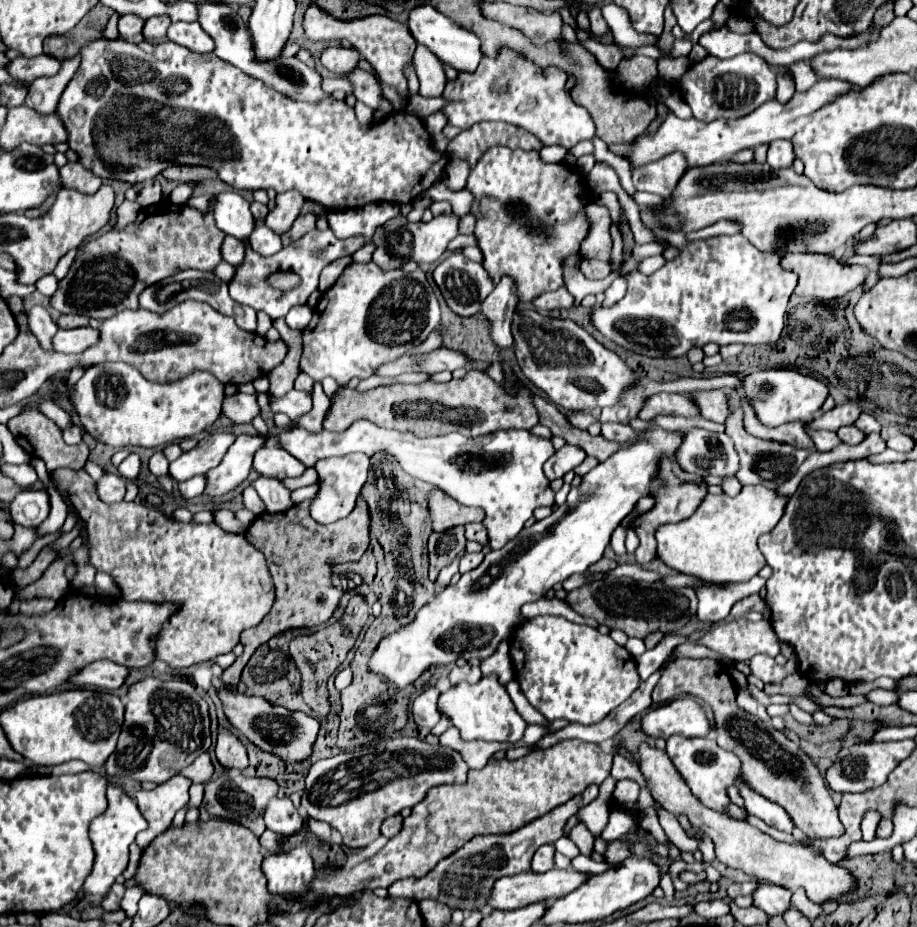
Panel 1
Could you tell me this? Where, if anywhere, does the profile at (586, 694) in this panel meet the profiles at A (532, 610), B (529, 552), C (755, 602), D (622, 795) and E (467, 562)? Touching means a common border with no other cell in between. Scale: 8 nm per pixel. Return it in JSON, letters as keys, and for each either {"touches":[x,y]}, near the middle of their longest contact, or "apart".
{"A":{"touches":[563,617]},"B":{"touches":[515,630]},"C":"apart","D":"apart","E":"apart"}

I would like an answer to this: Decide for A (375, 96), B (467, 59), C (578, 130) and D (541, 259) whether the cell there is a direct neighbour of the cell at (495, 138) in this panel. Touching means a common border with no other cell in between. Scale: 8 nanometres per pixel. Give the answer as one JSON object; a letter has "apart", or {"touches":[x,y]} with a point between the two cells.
{"A":"apart","B":"apart","C":{"touches":[508,123]},"D":{"touches":[504,146]}}

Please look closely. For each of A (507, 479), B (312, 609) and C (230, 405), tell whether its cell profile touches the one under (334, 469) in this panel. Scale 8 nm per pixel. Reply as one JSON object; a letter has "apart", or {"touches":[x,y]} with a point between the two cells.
{"A":{"touches":[341,455]},"B":{"touches":[334,521]},"C":"apart"}

